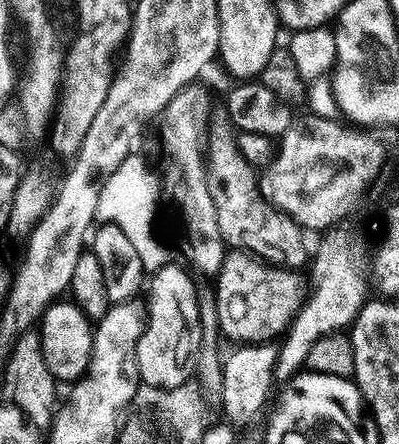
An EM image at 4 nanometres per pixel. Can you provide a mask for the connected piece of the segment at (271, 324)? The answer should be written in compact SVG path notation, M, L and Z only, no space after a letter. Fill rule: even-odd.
M227 251L214 278L213 302L220 334L240 346L271 343L286 334L305 300L305 281L297 276L296 272L275 268L247 251Z

